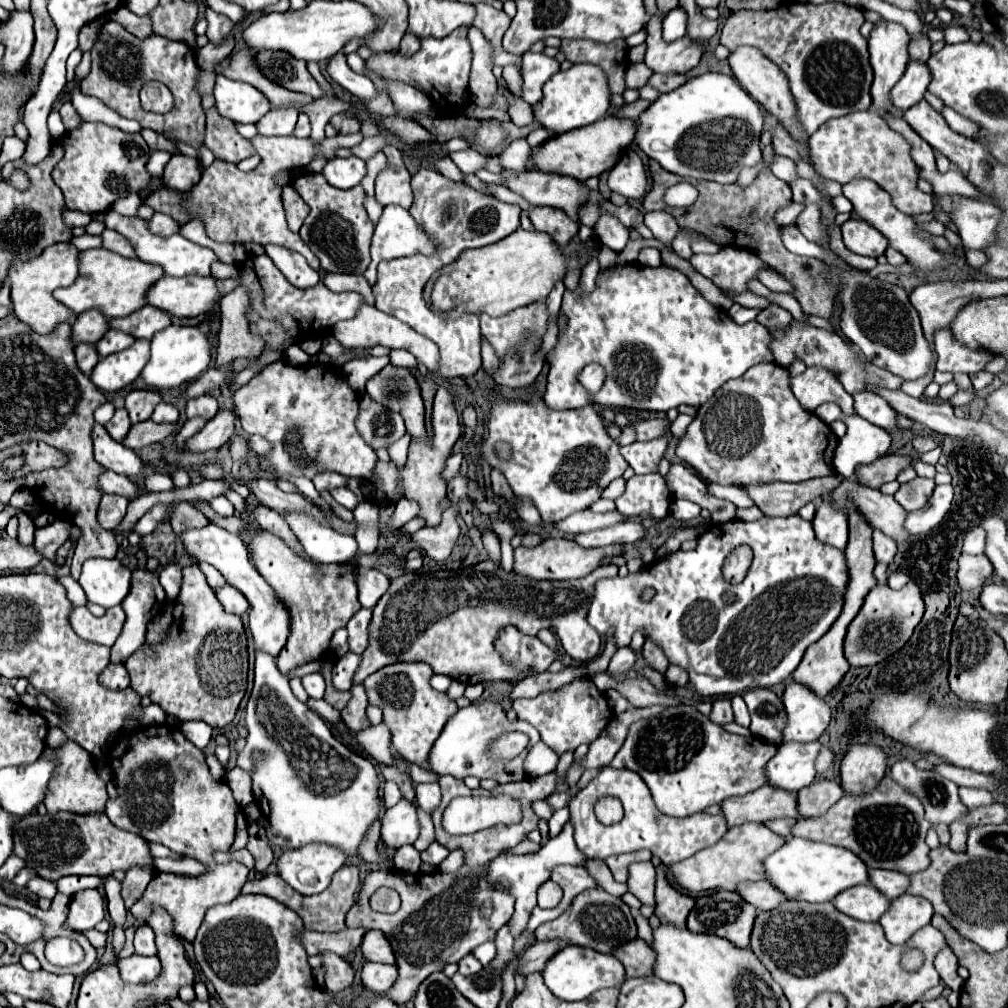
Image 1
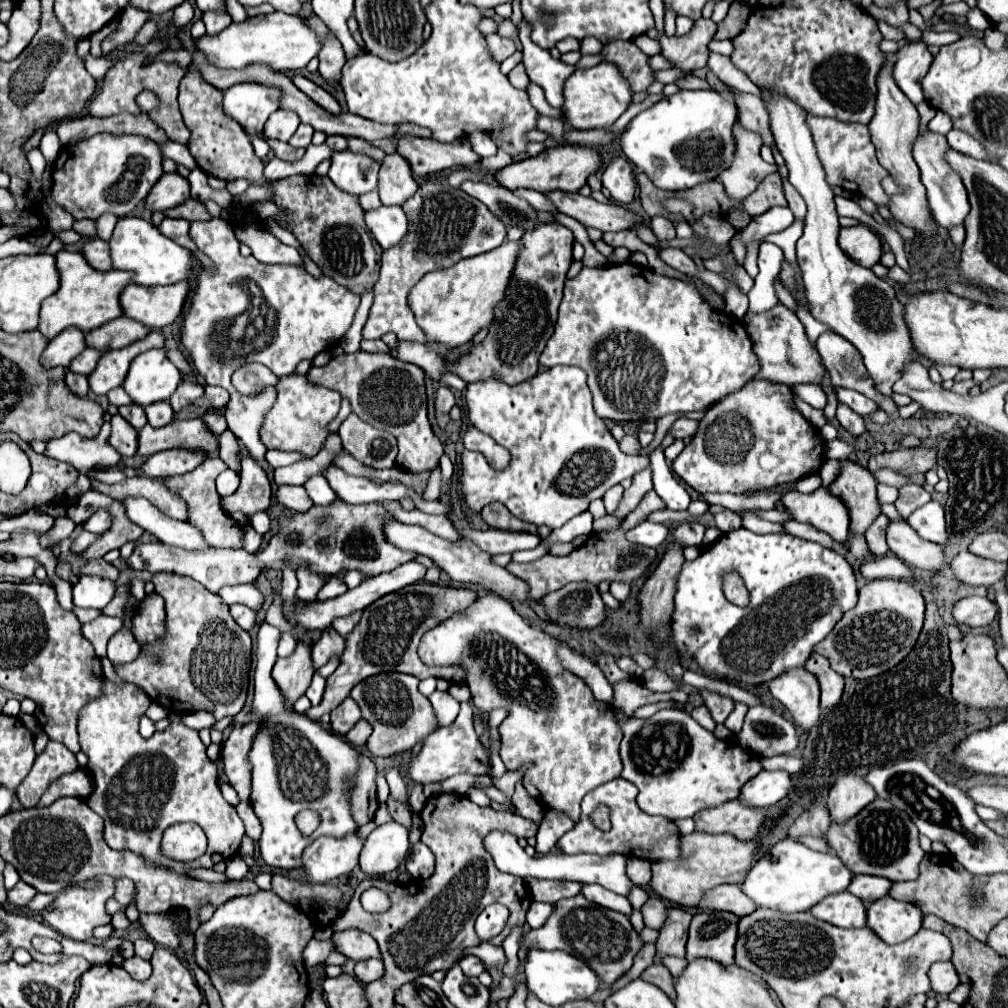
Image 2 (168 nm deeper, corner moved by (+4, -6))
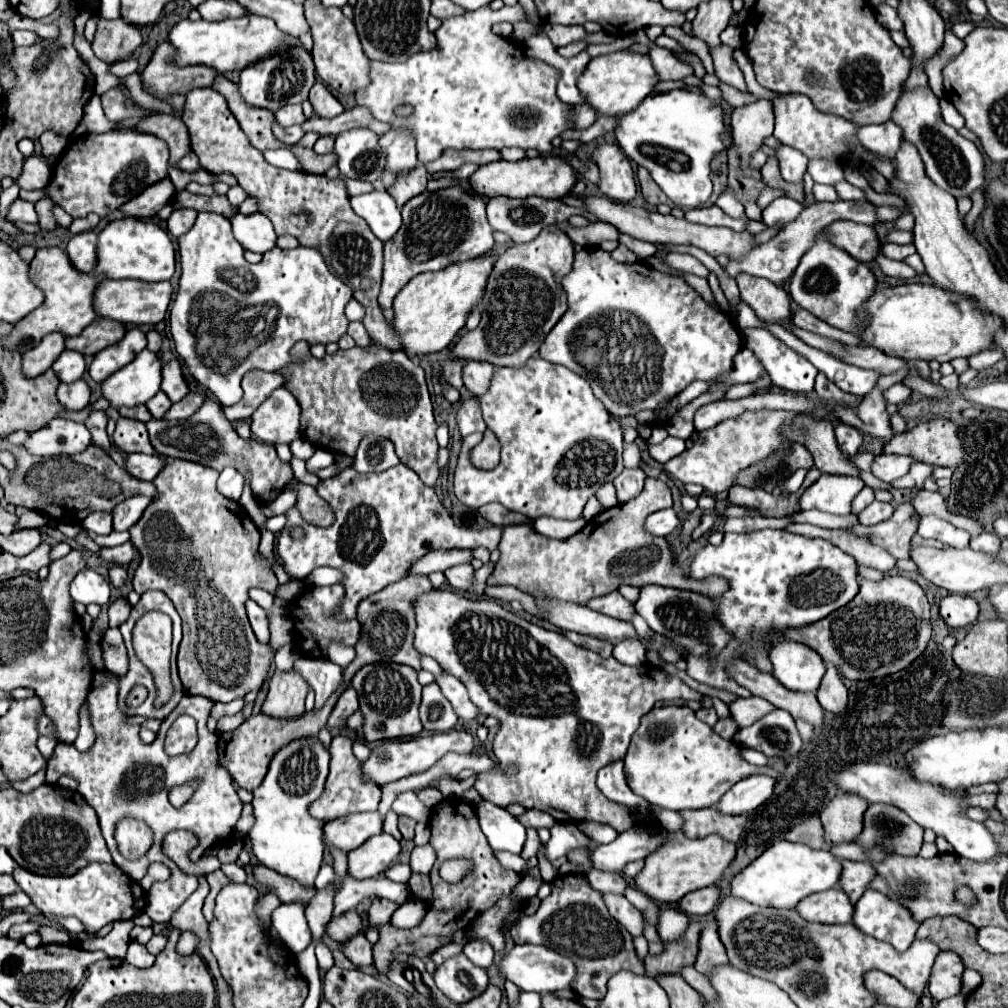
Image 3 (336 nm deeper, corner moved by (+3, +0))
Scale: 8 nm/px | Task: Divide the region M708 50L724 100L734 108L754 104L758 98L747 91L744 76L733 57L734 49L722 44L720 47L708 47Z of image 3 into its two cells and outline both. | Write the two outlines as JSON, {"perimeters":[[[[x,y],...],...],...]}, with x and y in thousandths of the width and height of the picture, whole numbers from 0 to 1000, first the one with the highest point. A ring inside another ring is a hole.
{"perimeters":[[[[719,44],[714,47],[702,47],[708,64],[708,74],[714,82],[728,85],[735,91],[741,91],[738,75],[729,61],[728,49]]],[[[713,82],[712,87],[716,90],[718,99],[728,107],[748,103],[748,101],[752,98],[747,95],[747,93],[744,93],[743,90],[735,91],[728,85],[724,85],[722,83]]]]}

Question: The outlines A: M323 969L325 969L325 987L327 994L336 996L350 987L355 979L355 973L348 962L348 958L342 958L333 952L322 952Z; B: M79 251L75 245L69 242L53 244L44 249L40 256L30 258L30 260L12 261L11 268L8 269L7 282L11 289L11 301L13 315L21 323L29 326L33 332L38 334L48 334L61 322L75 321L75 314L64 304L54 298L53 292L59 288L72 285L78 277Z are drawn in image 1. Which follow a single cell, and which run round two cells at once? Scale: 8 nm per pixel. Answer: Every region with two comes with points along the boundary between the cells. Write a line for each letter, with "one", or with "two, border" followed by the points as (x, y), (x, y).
A: one
B: one

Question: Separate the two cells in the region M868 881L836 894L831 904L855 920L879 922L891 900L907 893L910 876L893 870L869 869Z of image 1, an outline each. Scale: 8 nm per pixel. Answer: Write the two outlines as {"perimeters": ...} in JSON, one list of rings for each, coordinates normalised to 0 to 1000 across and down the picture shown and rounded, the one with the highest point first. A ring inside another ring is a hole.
{"perimeters":[[[[862,862],[861,874],[866,881],[869,881],[884,894],[886,891],[900,886],[903,869],[886,863]]],[[[862,876],[841,881],[829,887],[824,897],[830,903],[855,915],[872,915],[881,904],[883,893]]]]}

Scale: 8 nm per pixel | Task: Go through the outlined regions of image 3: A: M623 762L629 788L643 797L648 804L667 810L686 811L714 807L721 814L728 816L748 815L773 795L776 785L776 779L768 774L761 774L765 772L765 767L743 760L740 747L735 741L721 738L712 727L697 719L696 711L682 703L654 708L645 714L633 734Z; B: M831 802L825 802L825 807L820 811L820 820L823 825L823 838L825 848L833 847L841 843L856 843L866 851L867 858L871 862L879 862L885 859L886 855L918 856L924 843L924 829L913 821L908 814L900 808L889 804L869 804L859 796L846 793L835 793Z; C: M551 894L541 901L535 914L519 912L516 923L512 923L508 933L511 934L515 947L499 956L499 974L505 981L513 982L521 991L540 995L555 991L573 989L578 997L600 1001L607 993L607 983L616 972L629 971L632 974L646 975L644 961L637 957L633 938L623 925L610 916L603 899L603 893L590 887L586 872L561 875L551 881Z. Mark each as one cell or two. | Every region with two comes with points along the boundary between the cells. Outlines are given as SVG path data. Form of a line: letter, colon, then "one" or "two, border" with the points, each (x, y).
A: two, border (760, 774), (752, 773), (737, 781), (714, 804), (714, 807)
B: two, border (870, 804), (863, 813), (861, 830), (855, 841)
C: two, border (515, 945), (540, 944), (566, 955), (575, 969), (575, 977), (571, 981), (572, 988)

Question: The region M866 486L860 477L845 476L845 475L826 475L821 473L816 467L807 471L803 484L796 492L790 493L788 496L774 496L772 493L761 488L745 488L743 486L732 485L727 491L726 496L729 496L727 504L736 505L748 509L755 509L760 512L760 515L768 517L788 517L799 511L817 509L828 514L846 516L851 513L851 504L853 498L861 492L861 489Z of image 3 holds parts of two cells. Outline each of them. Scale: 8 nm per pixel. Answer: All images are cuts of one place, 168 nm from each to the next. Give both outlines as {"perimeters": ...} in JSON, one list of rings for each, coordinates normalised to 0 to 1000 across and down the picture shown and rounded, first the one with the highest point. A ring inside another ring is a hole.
{"perimeters":[[[[810,464],[801,467],[797,480],[790,488],[784,489],[782,492],[768,492],[766,489],[755,484],[739,484],[737,482],[726,481],[721,487],[723,492],[721,500],[730,501],[742,505],[749,505],[754,511],[762,513],[782,513],[795,507],[793,495],[811,475],[814,473],[814,468]]],[[[814,469],[814,473],[795,491],[795,507],[811,505],[821,510],[839,512],[844,509],[846,494],[857,482],[853,473]]]]}

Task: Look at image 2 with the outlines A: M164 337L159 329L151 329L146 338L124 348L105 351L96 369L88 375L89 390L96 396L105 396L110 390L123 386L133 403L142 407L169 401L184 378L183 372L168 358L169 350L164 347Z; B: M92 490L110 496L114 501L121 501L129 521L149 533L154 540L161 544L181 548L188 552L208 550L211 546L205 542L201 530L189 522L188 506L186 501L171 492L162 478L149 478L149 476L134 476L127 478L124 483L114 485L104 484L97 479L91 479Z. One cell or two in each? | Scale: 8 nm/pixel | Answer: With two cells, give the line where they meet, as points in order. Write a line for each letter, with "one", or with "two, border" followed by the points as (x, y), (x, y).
A: two, border (163, 347), (153, 347), (140, 353), (129, 364), (123, 385)
B: two, border (121, 501), (129, 495), (140, 495), (169, 517), (188, 522)

